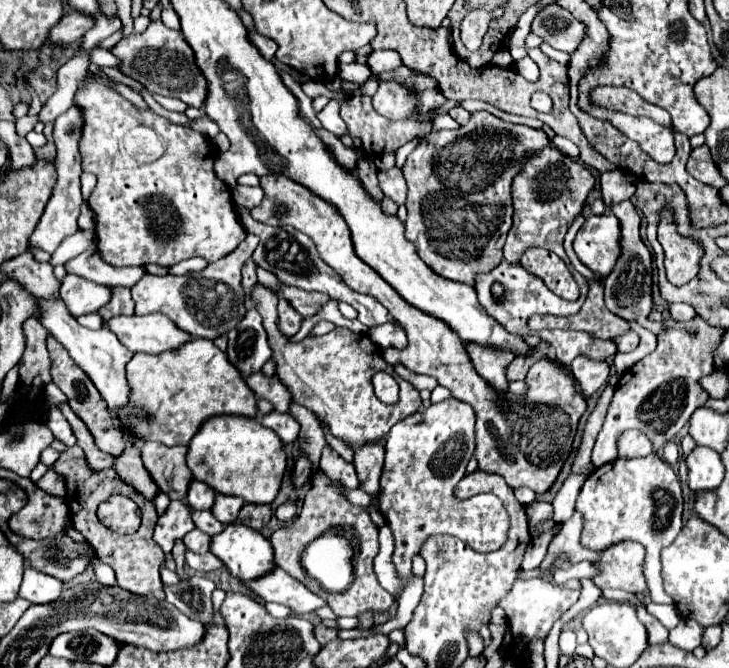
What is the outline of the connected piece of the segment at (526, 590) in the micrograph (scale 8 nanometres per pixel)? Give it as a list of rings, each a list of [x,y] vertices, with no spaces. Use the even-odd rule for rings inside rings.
[[[517,579],[513,583],[513,589],[509,591],[509,595],[503,597],[499,603],[499,607],[503,607],[503,611],[507,613],[509,629],[515,639],[513,643],[527,647],[535,639],[545,639],[549,629],[553,627],[553,623],[579,601],[579,595],[581,595],[581,589],[559,587],[559,585],[543,581],[543,579],[531,579],[531,581]]]

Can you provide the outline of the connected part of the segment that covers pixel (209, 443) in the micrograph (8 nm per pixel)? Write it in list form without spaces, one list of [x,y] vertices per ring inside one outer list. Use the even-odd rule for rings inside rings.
[[[209,417],[189,443],[187,465],[195,479],[223,495],[235,495],[247,503],[273,503],[287,465],[283,441],[257,417]]]

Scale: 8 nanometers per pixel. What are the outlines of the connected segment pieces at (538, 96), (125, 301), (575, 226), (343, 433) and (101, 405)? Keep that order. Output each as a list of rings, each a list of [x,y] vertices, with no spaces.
[[[533,93],[531,105],[533,105],[533,109],[537,109],[541,113],[551,113],[551,109],[553,109],[551,107],[551,97],[547,93]]]
[[[113,287],[111,299],[107,305],[99,309],[99,315],[107,321],[115,315],[133,315],[135,304],[131,297],[131,290],[127,287]]]
[[[586,205],[584,211],[575,218],[565,235],[563,243],[564,249],[570,259],[571,264],[575,267],[575,269],[577,269],[577,271],[579,271],[579,273],[581,273],[581,275],[583,275],[583,277],[585,277],[585,279],[591,279],[591,277],[593,277],[593,271],[589,271],[589,269],[587,269],[587,267],[585,267],[585,265],[583,265],[583,263],[581,263],[581,261],[577,258],[572,244],[577,232],[585,222],[586,216],[588,215],[588,210],[588,205]]]
[[[255,285],[253,287],[253,293],[251,293],[251,301],[253,305],[257,305],[257,311],[263,315],[263,325],[265,325],[265,331],[269,335],[269,345],[273,349],[273,355],[271,359],[275,361],[275,375],[277,379],[291,391],[293,395],[293,401],[307,407],[309,411],[313,411],[317,415],[317,421],[319,423],[325,423],[331,431],[333,437],[341,439],[347,447],[359,447],[359,445],[365,445],[365,443],[377,443],[377,441],[385,441],[389,429],[397,423],[397,421],[403,421],[405,417],[413,415],[419,411],[421,407],[421,399],[419,399],[419,391],[403,381],[401,377],[395,375],[397,383],[399,383],[399,403],[397,405],[385,405],[381,403],[377,397],[375,397],[375,391],[373,391],[373,375],[377,371],[387,371],[393,375],[393,367],[385,363],[385,359],[381,357],[381,349],[377,345],[373,345],[373,341],[369,339],[367,333],[353,333],[345,327],[335,327],[331,333],[327,335],[309,335],[305,337],[301,343],[295,343],[291,341],[289,337],[285,337],[279,329],[277,329],[277,295],[265,287],[265,285]]]
[[[51,335],[47,339],[47,349],[51,355],[51,375],[53,375],[53,383],[67,395],[69,399],[69,407],[81,417],[81,421],[87,425],[87,429],[93,433],[95,437],[95,445],[105,451],[105,453],[123,453],[125,449],[125,441],[123,441],[123,433],[119,429],[115,429],[113,417],[105,405],[105,399],[99,395],[99,391],[93,387],[91,379],[83,373],[81,367],[75,365],[75,361],[69,357],[67,349],[57,343]]]

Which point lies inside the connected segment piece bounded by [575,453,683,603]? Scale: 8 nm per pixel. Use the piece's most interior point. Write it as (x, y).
(640, 500)

